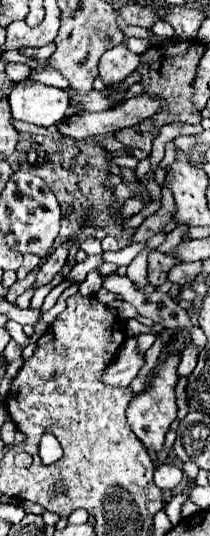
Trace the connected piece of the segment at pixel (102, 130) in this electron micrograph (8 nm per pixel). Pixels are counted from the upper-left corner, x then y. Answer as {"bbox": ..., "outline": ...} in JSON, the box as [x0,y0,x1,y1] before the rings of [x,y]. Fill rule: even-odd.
{"bbox":[57,96,161,140],"outline":[[[135,96],[121,106],[115,106],[97,114],[81,112],[75,116],[65,116],[57,126],[57,130],[63,136],[75,138],[75,140],[85,140],[91,136],[109,136],[121,128],[129,128],[153,116],[159,108],[161,108],[159,98]]]}

